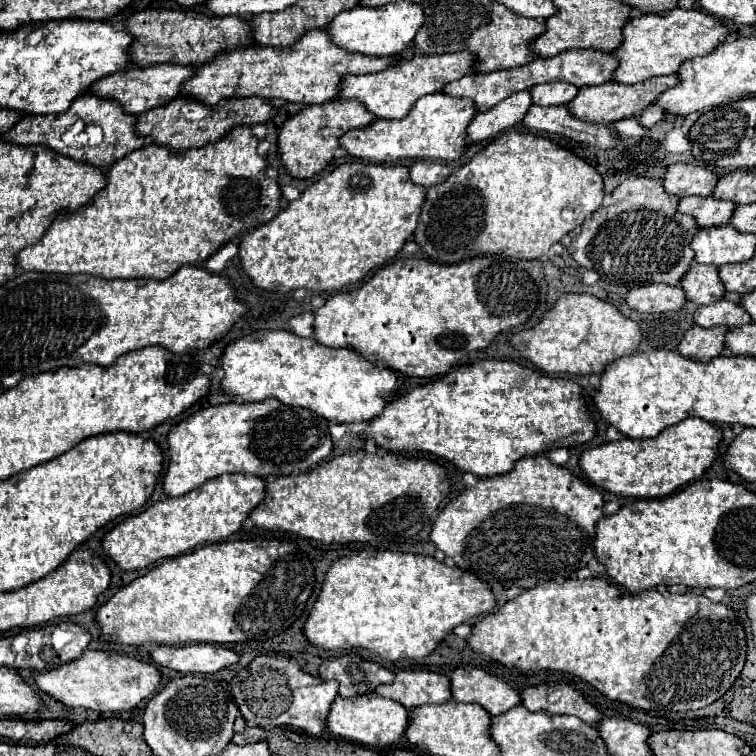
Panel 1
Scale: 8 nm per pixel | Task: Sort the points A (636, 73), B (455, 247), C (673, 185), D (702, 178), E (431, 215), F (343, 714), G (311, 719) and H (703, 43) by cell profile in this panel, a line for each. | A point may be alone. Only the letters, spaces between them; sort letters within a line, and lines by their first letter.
A H
B E
C D
F
G

